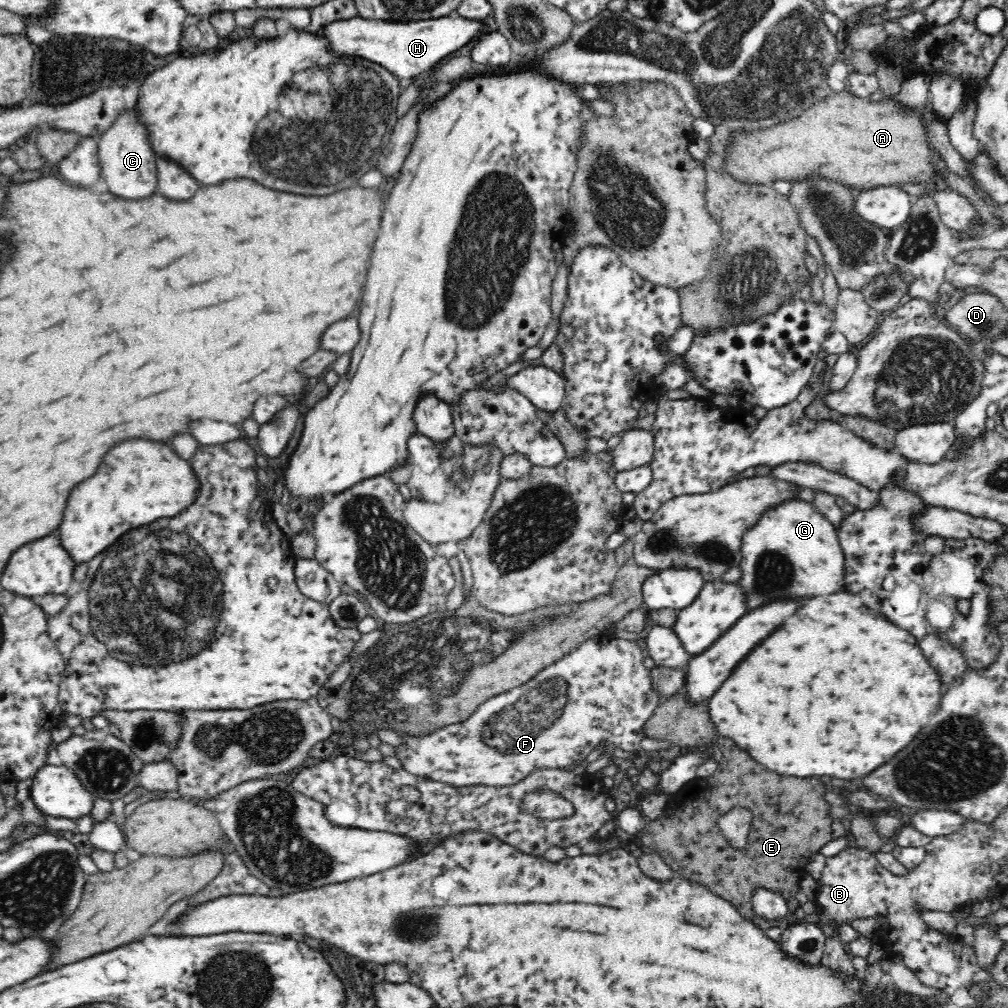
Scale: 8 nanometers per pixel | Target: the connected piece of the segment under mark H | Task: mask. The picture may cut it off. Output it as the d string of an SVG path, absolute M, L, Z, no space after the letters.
M457 13L430 20L390 22L365 19L360 16L330 23L322 28L330 40L330 50L336 54L361 56L372 63L387 68L394 76L415 80L419 74L430 70L449 54L466 46L472 38L482 36L487 26L483 20L470 20Z

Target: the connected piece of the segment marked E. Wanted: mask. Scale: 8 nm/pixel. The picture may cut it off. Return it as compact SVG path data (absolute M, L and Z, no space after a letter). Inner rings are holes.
M718 736L716 744L722 751L722 760L718 763L716 772L707 780L690 780L678 792L671 794L668 808L665 808L657 819L649 820L644 832L640 832L640 836L644 834L641 838L642 844L658 853L677 875L730 901L745 919L754 919L755 910L751 903L754 888L766 888L781 893L788 902L789 911L794 913L799 906L796 894L800 889L802 876L807 873L810 856L819 853L830 841L848 834L845 821L833 820L828 815L830 804L822 797L826 790L818 778L778 776L776 772L762 768L756 760L748 756L748 752L742 752L742 748L738 748L727 736ZM734 807L751 810L754 818L743 848L734 848L718 826L718 819Z

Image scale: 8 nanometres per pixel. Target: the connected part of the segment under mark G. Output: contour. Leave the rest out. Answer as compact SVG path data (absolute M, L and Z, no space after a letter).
M798 499L784 500L766 512L760 514L760 520L749 528L742 537L741 544L743 576L738 581L746 593L748 608L758 608L770 600L794 596L794 598L812 598L828 596L836 590L846 589L844 582L844 562L846 560L836 527L812 503Z

